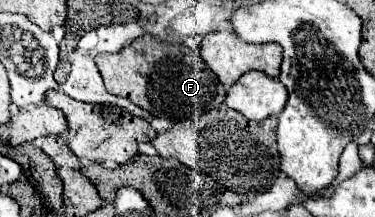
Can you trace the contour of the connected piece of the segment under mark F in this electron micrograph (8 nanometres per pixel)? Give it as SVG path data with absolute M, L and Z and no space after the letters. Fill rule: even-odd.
M153 35L135 39L119 53L97 55L95 63L109 93L129 97L129 101L155 117L181 121L217 109L225 101L225 87L205 67L199 53L185 45L163 43Z

